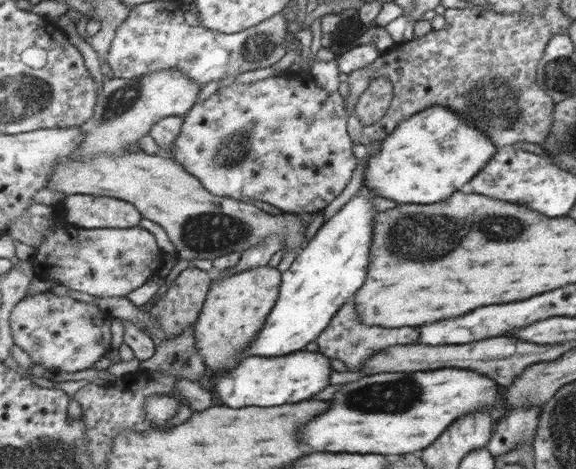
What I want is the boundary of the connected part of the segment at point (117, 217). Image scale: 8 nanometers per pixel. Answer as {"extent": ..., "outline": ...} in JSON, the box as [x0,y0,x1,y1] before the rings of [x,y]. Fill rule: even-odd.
{"extent":[64,194,143,229],"outline":[[[73,194],[64,200],[65,220],[86,229],[129,229],[140,224],[143,214],[131,202],[119,198]]]}

